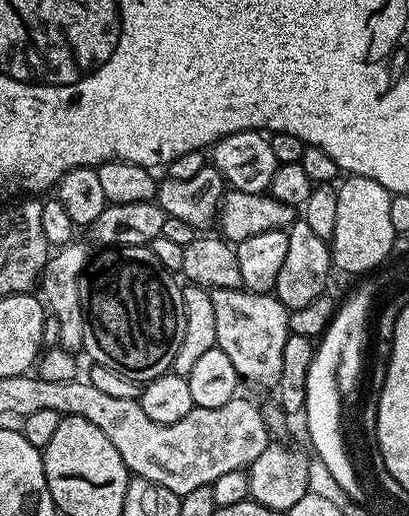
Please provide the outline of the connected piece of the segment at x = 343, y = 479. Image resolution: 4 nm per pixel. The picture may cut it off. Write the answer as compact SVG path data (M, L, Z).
M325 331L321 334L319 340L316 342L313 358L311 359L311 371L307 371L307 399L305 400L305 411L303 414L304 420L311 421L315 427L322 427L322 429L313 429L309 433L309 441L313 444L313 449L317 452L317 457L321 460L323 468L329 472L329 477L346 493L346 498L352 499L358 494L356 490L356 482L352 471L349 470L349 461L345 461L345 453L341 453L341 440L337 437L337 389L333 389L333 369L337 369L337 356L339 355L339 337L328 337L333 335L331 331Z

